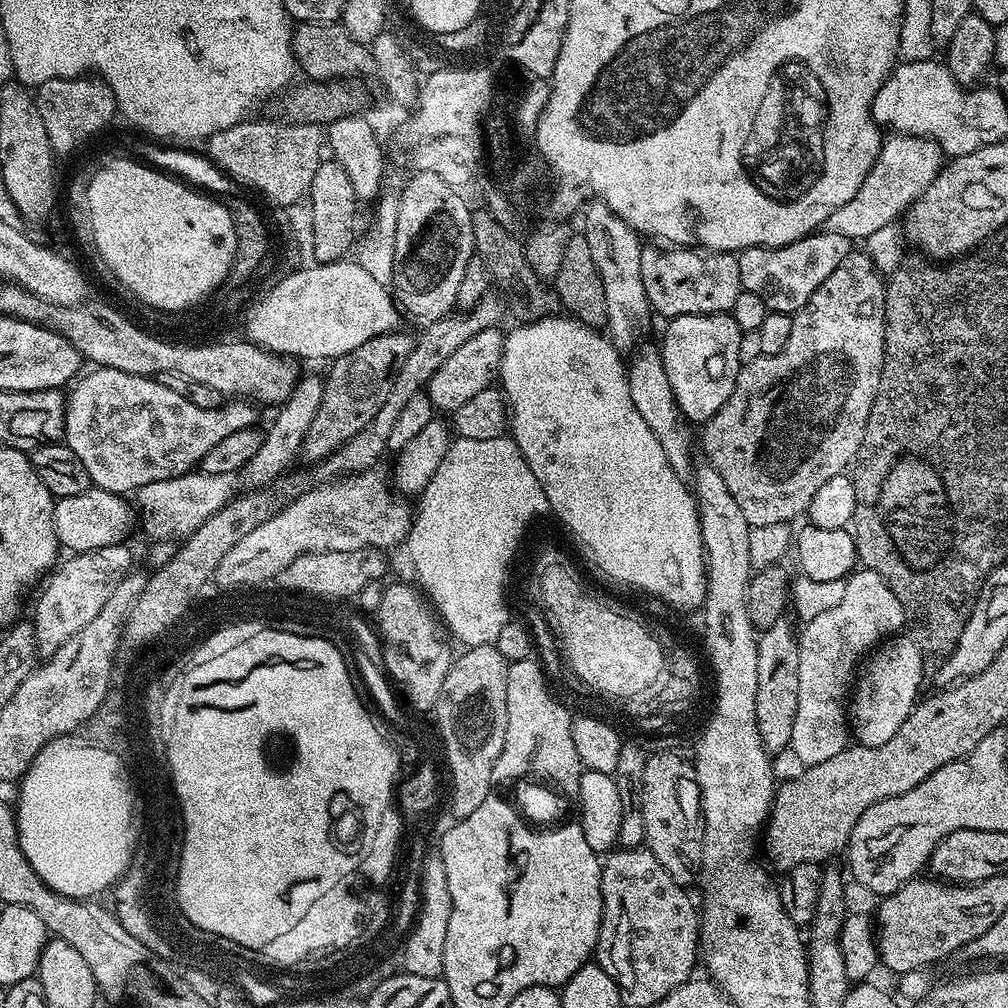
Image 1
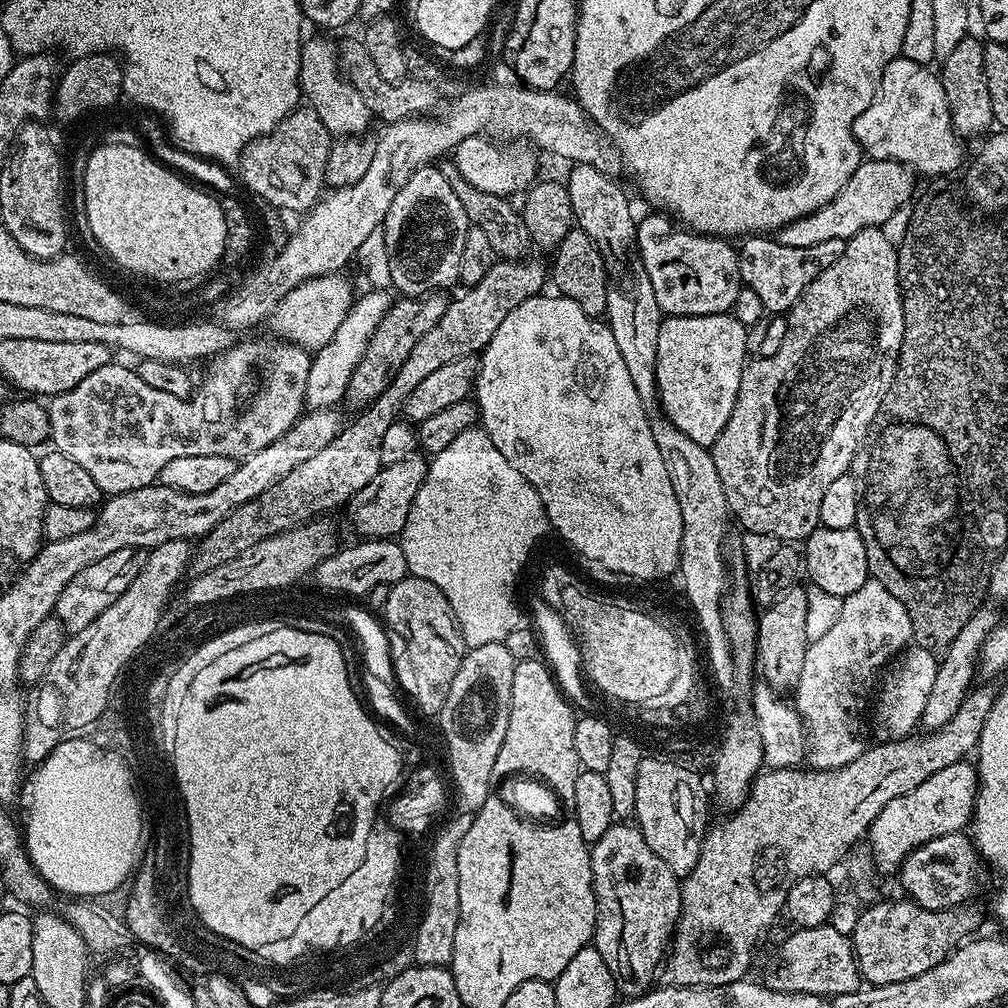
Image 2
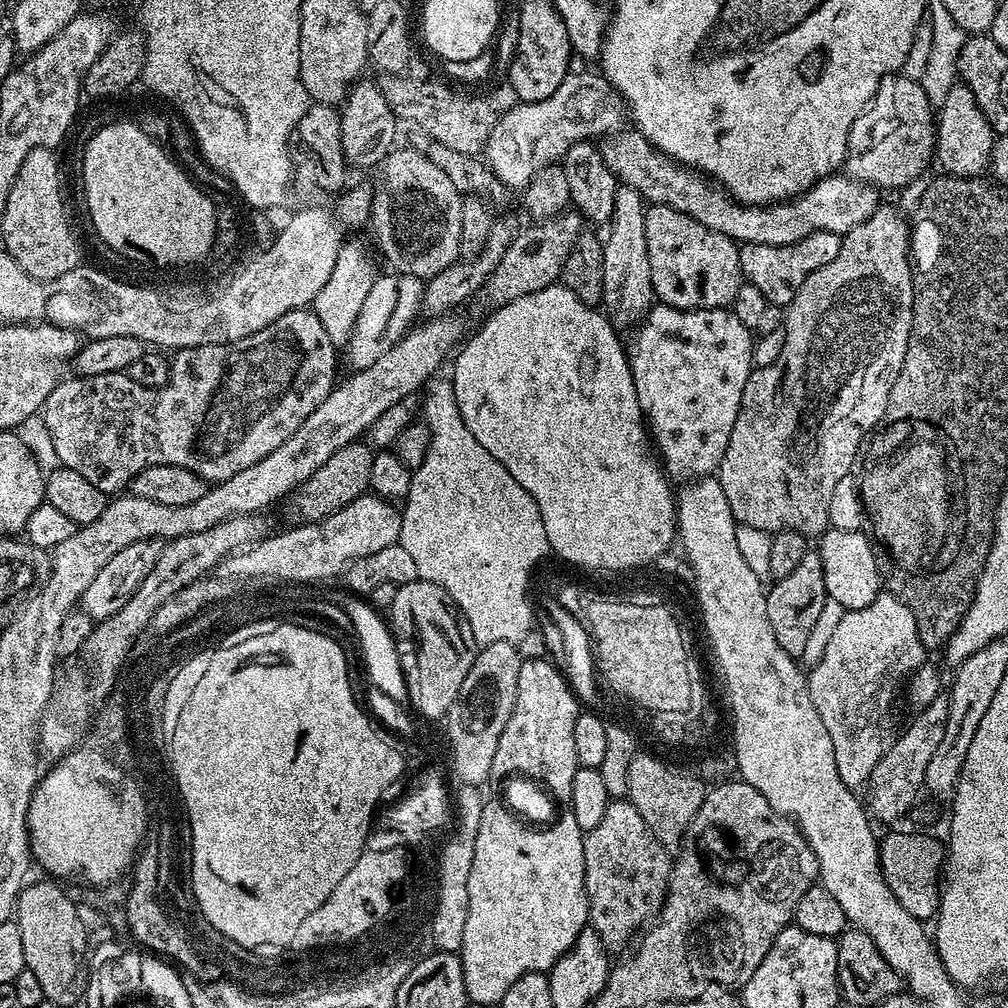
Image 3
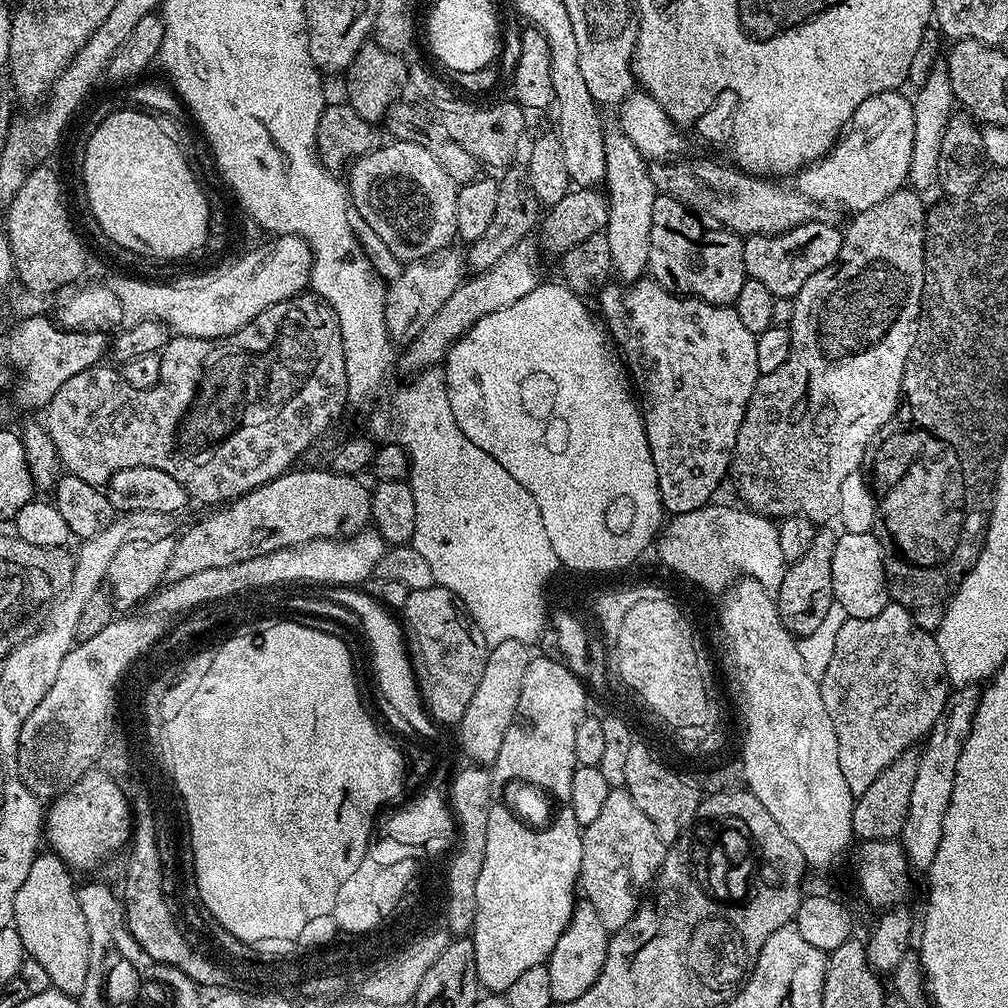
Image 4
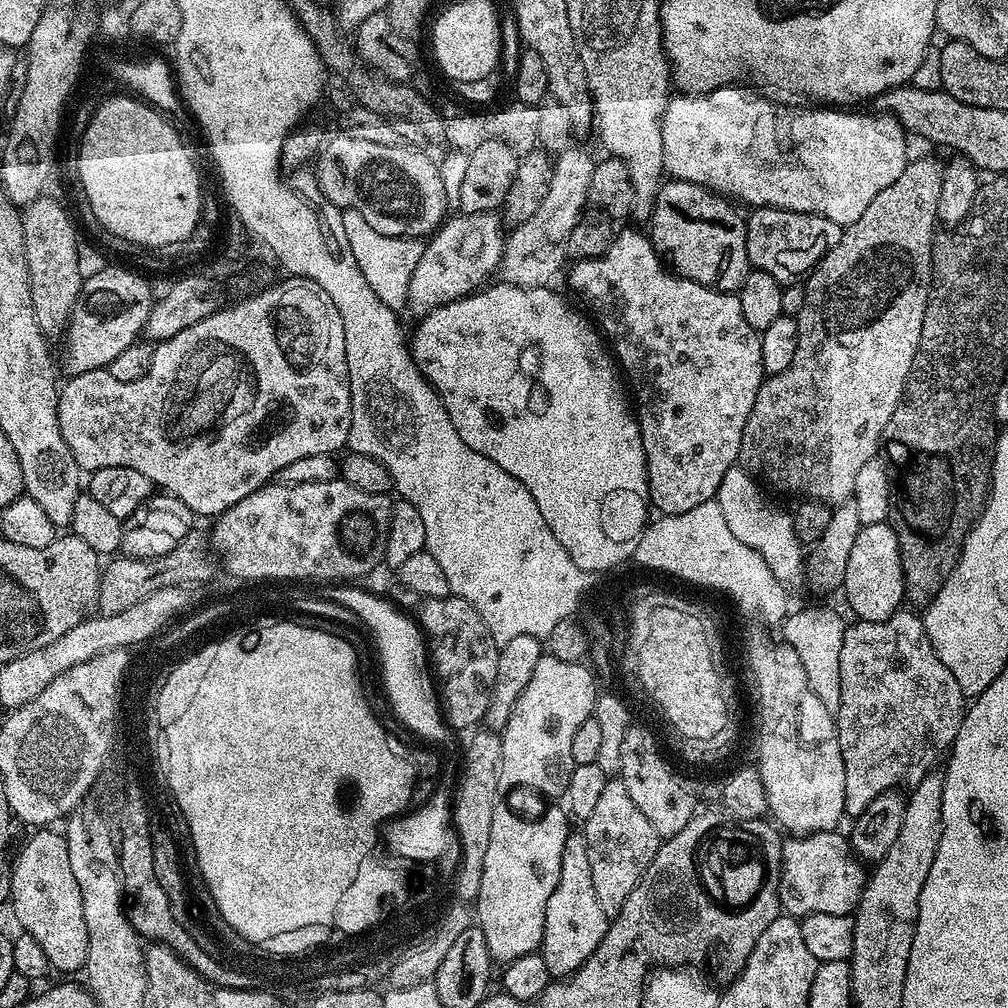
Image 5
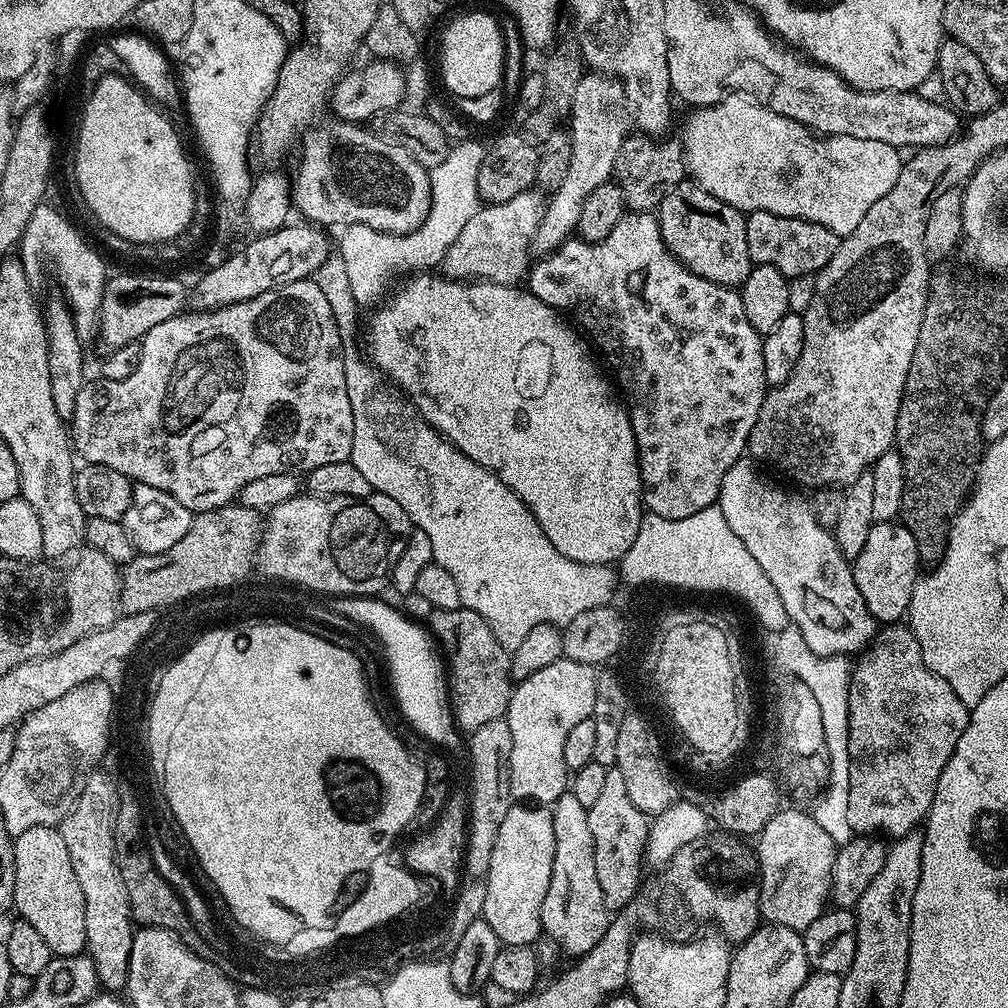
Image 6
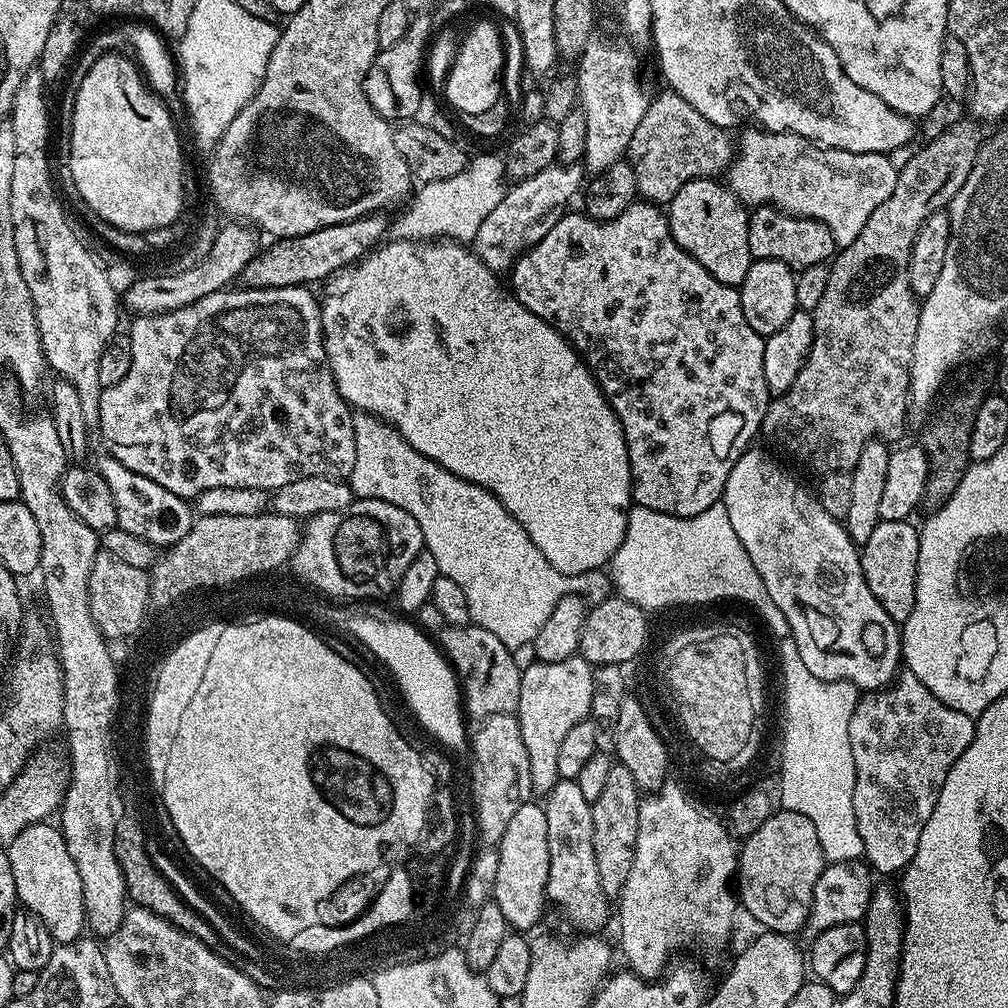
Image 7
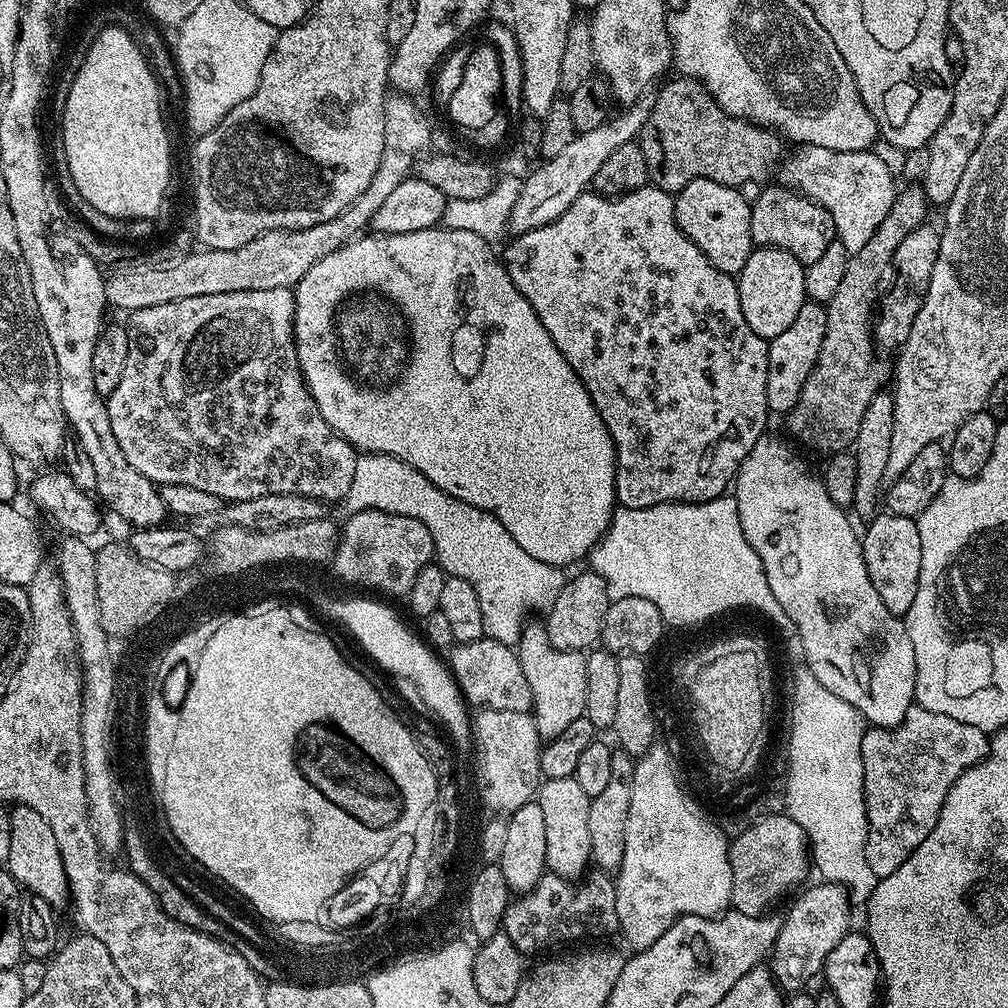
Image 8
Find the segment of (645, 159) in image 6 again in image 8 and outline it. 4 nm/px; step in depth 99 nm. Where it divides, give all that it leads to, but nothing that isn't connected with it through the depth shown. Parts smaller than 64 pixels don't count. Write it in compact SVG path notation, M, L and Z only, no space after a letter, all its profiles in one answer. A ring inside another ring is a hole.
M675 79L662 85L660 93L655 93L650 118L646 118L646 126L642 126L638 137L642 158L646 158L648 179L655 187L675 194L698 178L710 178L731 188L740 188L751 180L764 180L777 171L786 152L785 141L777 133L726 114L697 80Z

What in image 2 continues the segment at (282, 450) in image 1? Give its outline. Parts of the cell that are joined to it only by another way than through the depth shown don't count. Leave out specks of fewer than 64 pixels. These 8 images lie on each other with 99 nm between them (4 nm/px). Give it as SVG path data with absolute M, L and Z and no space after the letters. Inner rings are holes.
M368 290L364 297L357 299L349 310L342 326L326 342L326 346L315 349L312 356L312 365L310 366L310 375L306 378L306 398L305 405L309 409L333 408L339 405L345 399L347 394L347 383L350 382L350 376L355 367L358 366L367 353L368 340L379 328L383 316L393 304L393 297L388 297L389 293L384 290Z

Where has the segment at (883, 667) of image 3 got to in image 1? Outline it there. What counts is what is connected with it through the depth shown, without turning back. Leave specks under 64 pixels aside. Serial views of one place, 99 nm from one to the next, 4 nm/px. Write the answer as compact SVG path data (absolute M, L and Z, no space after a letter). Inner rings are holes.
M861 567L844 580L844 585L846 590L842 593L838 606L822 610L818 618L807 621L803 625L804 629L801 627L798 632L798 714L794 714L790 752L804 766L826 762L834 758L834 754L842 754L842 750L849 747L848 705L854 688L854 677L865 657L881 642L897 635L906 624L902 602L898 602L894 590L890 590L890 586L877 572Z

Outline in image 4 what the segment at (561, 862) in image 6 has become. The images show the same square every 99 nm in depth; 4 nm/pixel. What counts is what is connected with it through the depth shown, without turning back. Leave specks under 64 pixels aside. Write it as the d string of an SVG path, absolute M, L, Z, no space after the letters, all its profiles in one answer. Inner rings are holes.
M581 899L572 909L572 917L562 930L560 937L554 942L554 950L548 956L547 966L550 970L550 994L557 1005L562 1002L574 1002L574 998L582 998L594 982L598 982L598 974L602 974L602 962L606 962L606 950L610 933L590 902Z

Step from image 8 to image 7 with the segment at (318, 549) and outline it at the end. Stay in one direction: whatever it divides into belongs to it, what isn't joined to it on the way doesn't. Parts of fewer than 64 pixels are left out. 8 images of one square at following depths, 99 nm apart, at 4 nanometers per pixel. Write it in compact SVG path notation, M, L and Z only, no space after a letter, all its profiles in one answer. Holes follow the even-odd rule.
M271 510L259 512L256 516L197 515L186 538L182 538L183 544L176 544L176 552L168 555L163 564L150 569L153 577L152 592L159 604L166 604L177 593L185 592L193 585L228 581L261 567L283 569L283 564L285 567L296 553L301 535L302 528L297 521Z

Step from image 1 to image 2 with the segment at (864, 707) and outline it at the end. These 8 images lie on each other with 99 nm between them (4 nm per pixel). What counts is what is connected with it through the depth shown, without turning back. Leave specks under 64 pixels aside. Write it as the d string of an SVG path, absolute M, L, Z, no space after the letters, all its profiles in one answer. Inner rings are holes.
M915 646L905 648L892 661L883 673L874 696L874 712L876 708L876 720L880 723L875 737L877 741L905 740L917 731L922 714L926 710L926 698L930 698L930 690L934 686L937 663L937 653Z

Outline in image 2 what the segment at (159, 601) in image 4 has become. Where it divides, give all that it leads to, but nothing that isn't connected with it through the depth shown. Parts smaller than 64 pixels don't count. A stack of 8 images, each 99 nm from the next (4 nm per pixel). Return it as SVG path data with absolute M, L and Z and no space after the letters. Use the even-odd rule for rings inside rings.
M414 451L402 462L385 464L354 494L346 505L348 520L360 538L396 538L406 526L406 518L410 514L410 506L414 506L414 498L422 486L428 473L429 461L419 451Z

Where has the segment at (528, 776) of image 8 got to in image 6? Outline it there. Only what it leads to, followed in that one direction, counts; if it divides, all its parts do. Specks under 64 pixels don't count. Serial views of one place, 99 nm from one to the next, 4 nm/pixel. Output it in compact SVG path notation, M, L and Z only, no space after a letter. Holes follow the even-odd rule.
M507 719L486 722L486 726L478 726L476 732L471 733L468 744L468 756L472 759L472 786L470 785L470 799L468 801L467 816L467 847L464 849L463 871L472 878L487 877L490 870L490 858L494 854L494 842L498 838L498 826L502 826L502 818L506 818L506 810L510 807L510 793L508 790L507 762L510 758L512 742L510 740L510 726Z

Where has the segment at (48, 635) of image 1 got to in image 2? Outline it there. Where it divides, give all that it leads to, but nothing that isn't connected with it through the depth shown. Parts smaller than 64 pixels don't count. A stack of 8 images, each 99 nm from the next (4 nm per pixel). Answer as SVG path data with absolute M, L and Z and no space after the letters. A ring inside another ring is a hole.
M138 548L114 550L114 554L106 554L106 558L98 558L98 562L90 562L90 566L78 570L78 574L66 582L66 590L62 590L56 603L54 614L64 623L65 633L71 634L90 626L90 622L110 606L110 602L118 602L118 598L126 594L130 582L138 578L138 570L147 557L147 551Z

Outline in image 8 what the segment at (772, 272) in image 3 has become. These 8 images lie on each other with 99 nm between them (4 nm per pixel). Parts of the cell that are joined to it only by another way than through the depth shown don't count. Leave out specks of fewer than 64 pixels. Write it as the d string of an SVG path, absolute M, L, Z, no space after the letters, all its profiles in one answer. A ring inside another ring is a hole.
M775 186L764 188L751 201L750 234L758 248L777 248L794 254L801 264L807 266L822 257L826 248L836 240L836 227L830 214L818 202L793 188Z

